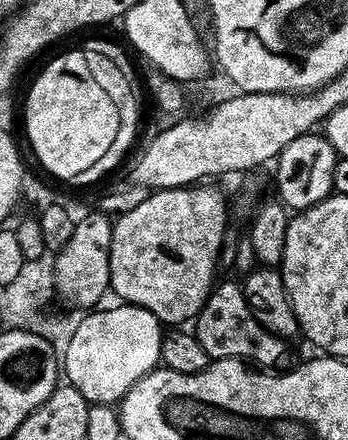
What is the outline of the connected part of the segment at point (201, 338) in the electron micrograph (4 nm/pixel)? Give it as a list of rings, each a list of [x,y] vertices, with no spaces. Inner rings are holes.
[[[227,280],[216,283],[202,310],[193,321],[197,342],[205,349],[208,361],[241,360],[250,362],[263,370],[287,370],[292,367],[291,348],[286,339],[265,330],[249,310],[243,289],[238,283]],[[252,360],[252,361],[251,361]]]

